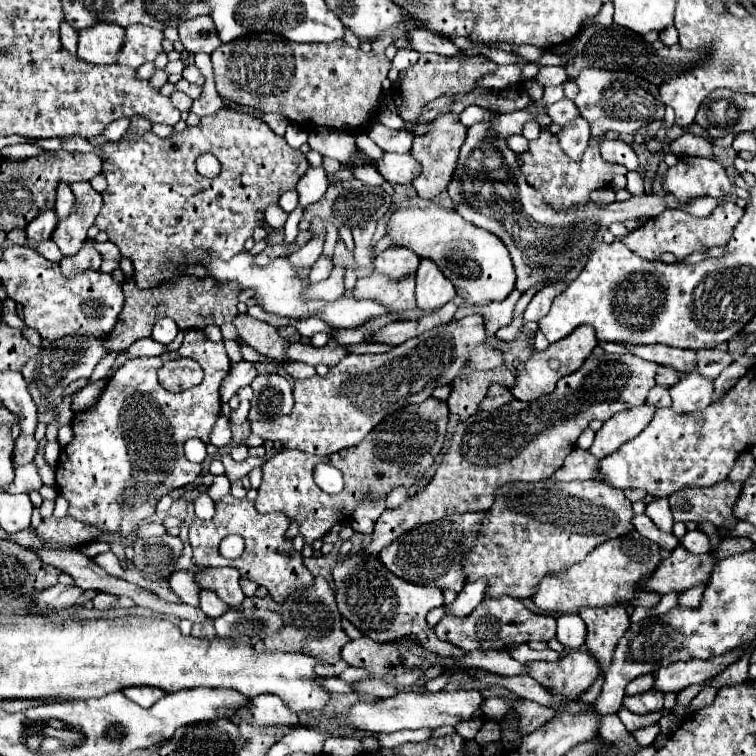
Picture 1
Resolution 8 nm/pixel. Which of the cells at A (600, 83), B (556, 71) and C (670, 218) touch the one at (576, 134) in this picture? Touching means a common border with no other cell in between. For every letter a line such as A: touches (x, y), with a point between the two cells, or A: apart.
A: touches (588, 125)
B: apart
C: apart

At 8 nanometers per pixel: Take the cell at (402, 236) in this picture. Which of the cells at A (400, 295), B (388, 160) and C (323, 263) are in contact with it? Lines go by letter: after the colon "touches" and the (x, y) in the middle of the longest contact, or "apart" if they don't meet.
A: apart
B: apart
C: apart

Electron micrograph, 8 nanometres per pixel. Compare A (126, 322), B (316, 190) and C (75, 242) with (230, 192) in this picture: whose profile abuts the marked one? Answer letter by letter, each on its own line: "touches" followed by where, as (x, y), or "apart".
A: touches (152, 286)
B: touches (301, 176)
C: touches (100, 208)

